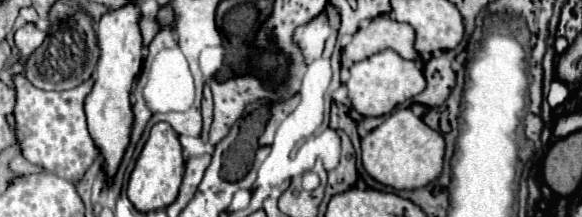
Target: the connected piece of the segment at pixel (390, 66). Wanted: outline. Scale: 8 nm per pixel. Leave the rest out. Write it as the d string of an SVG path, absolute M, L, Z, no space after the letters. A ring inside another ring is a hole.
M386 49L354 63L350 67L350 79L346 81L346 87L348 87L348 97L352 101L352 109L356 109L364 117L382 117L388 115L396 105L424 91L426 79L412 61L402 59L392 49Z

